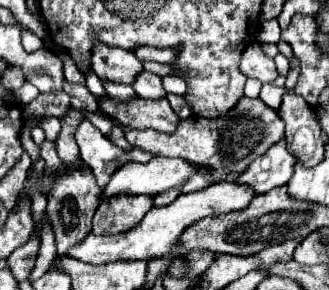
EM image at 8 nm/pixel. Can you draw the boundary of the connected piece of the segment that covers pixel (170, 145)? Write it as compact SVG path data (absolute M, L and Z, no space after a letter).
M242 97L222 119L202 119L198 115L190 115L188 119L180 119L178 131L174 135L162 135L162 131L134 131L132 127L122 127L128 143L150 151L162 157L182 157L190 163L214 167L216 173L226 171L242 171L256 157L264 155L270 145L282 139L284 123L276 109L268 107L262 99Z

